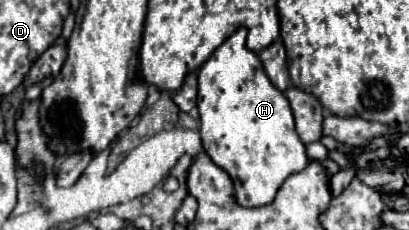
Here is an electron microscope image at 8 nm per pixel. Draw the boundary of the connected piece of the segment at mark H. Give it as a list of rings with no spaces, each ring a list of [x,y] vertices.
[[[239,27],[199,71],[199,133],[203,149],[233,179],[233,197],[243,207],[269,205],[283,181],[303,171],[311,157],[295,131],[285,93],[265,75],[261,59],[245,47],[247,29]]]

